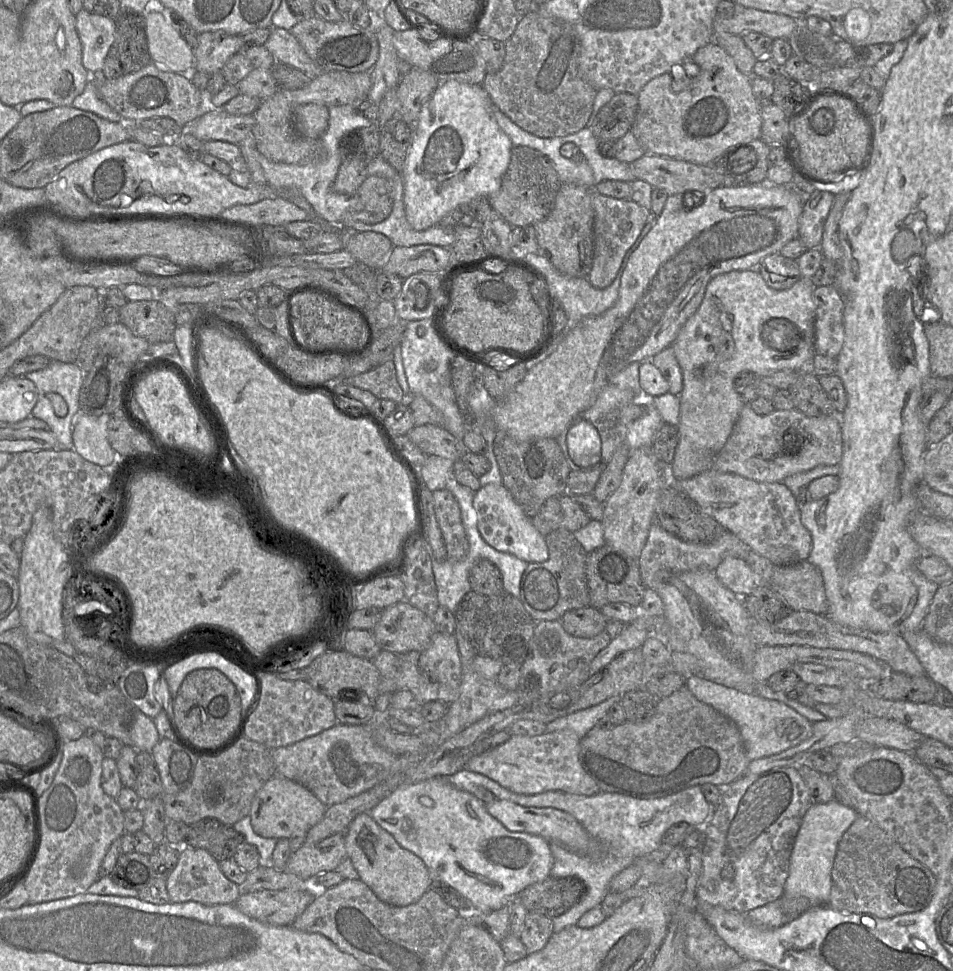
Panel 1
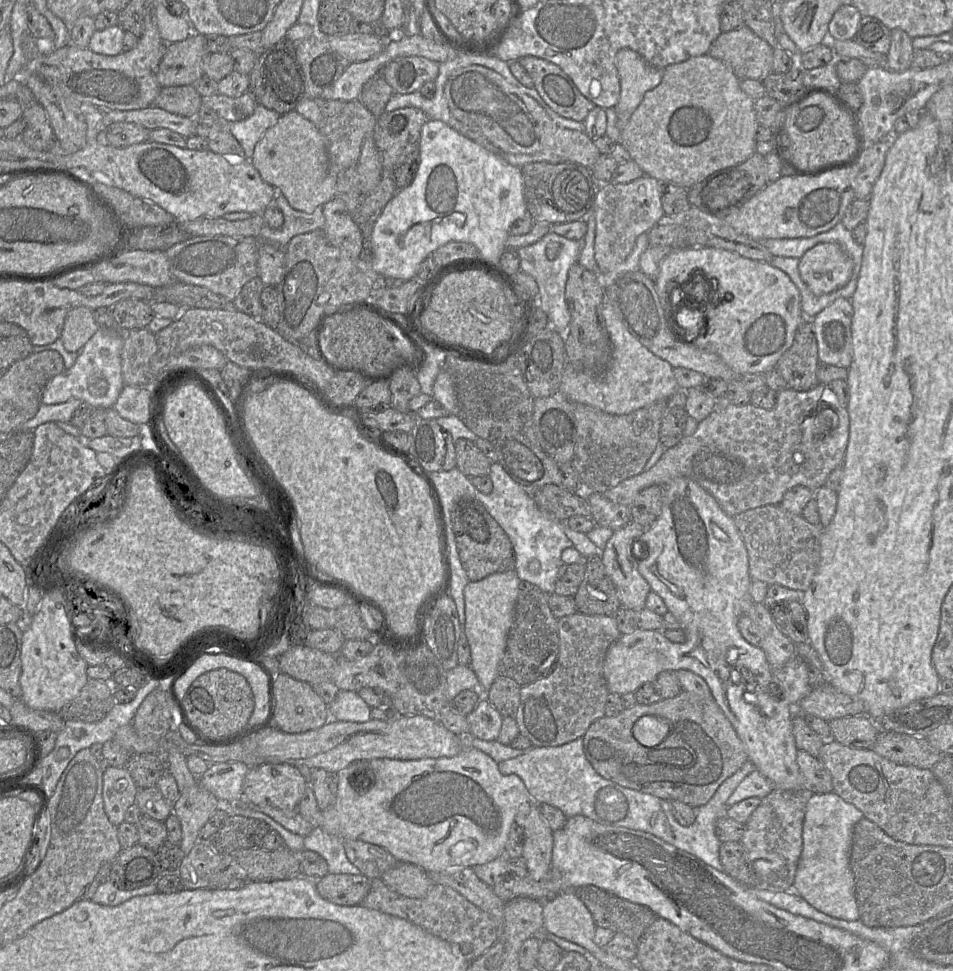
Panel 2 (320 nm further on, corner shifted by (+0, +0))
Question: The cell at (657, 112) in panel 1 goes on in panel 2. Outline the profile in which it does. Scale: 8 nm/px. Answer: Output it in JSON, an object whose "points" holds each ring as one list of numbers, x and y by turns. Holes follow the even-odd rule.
{"points":[[708,53,689,58,686,61,671,64,664,68,661,82,655,88,647,91,642,102,631,115,627,125,621,131,620,143,628,151,632,161,637,163,645,175,657,179,659,182,669,182,685,189,690,189,707,177,723,168,744,162,755,152,755,135,759,127,754,111,754,101,740,87,740,79,734,74,729,65]]}

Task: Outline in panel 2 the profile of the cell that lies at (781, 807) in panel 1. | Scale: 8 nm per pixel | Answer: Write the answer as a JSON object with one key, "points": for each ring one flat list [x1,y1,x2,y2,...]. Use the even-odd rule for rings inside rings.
{"points":[[774,788,761,799,745,823,743,845,755,870,769,883,768,891,784,892,793,888,798,862,803,849,803,823,807,791,784,791]]}

